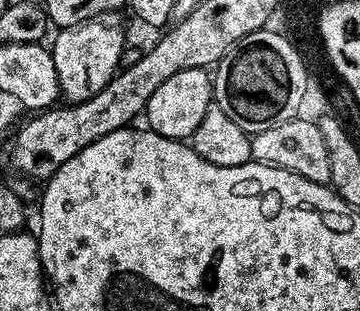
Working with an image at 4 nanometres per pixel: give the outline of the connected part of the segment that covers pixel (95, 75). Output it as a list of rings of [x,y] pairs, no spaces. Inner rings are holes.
[[[109,18],[89,19],[56,31],[51,49],[55,60],[55,76],[59,78],[61,98],[66,103],[85,102],[107,85],[122,65],[125,30]]]

